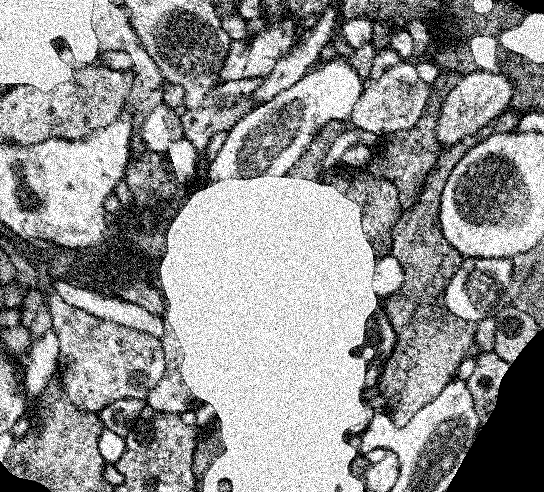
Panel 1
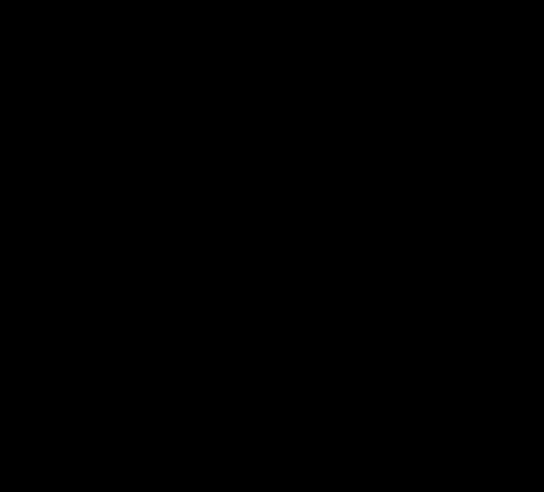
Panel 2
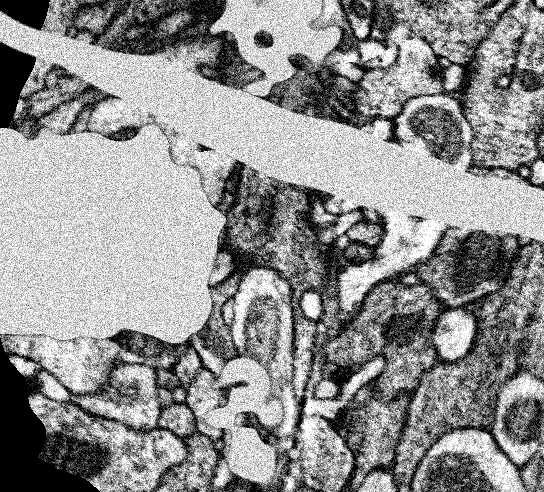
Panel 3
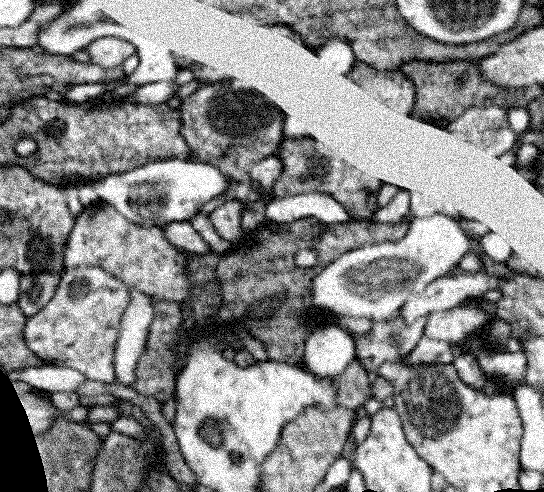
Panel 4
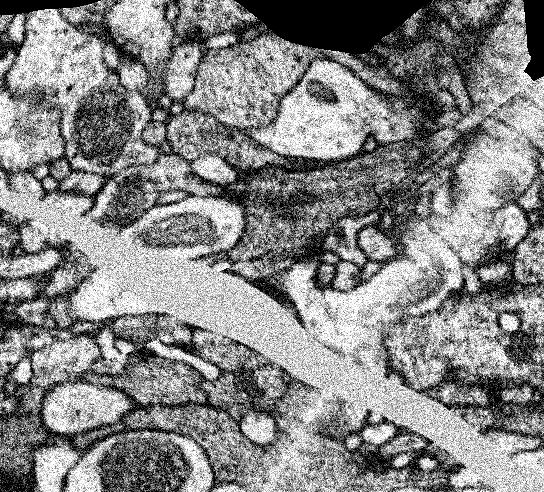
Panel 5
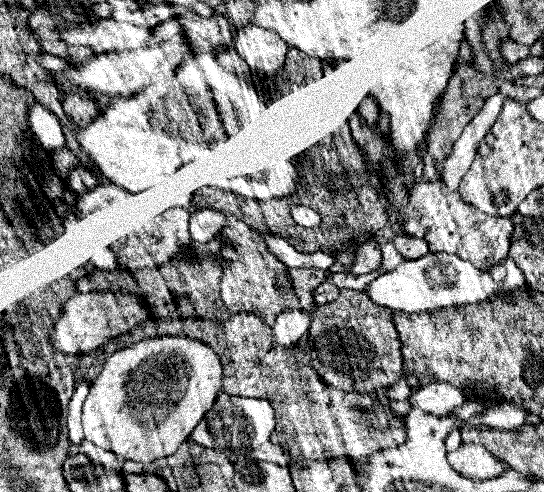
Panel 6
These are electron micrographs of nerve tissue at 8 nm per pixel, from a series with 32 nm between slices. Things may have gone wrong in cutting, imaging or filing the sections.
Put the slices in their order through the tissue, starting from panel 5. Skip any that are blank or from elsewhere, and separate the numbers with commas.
5, 3, 1, 4, 6

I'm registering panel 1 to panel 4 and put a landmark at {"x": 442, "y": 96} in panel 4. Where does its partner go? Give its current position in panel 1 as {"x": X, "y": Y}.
{"x": 406, "y": 156}

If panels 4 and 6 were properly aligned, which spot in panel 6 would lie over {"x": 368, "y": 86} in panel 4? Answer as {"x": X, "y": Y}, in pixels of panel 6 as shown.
{"x": 264, "y": 301}

